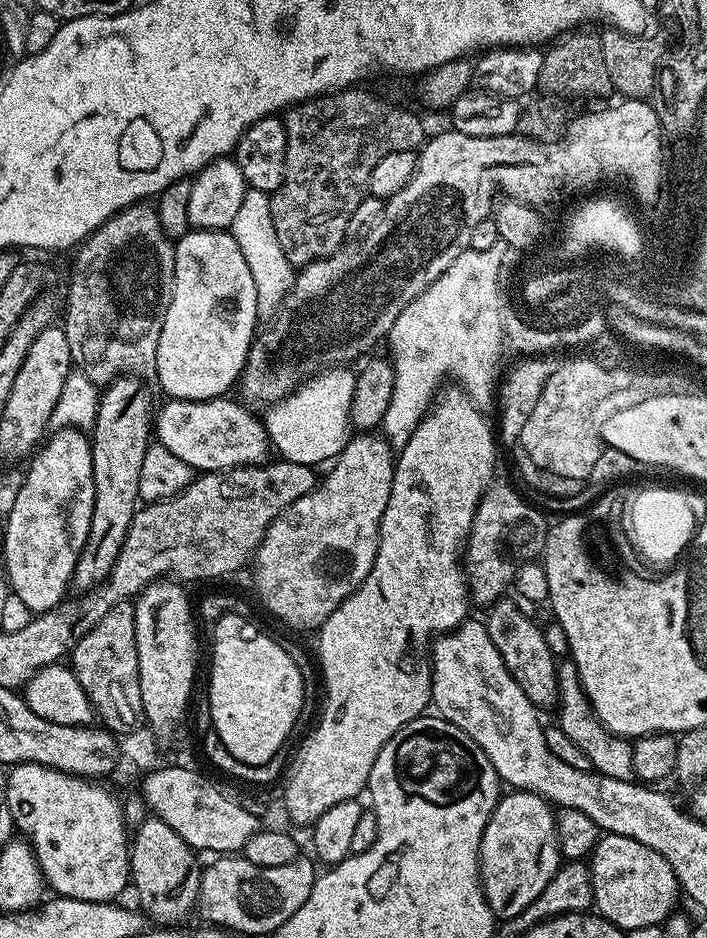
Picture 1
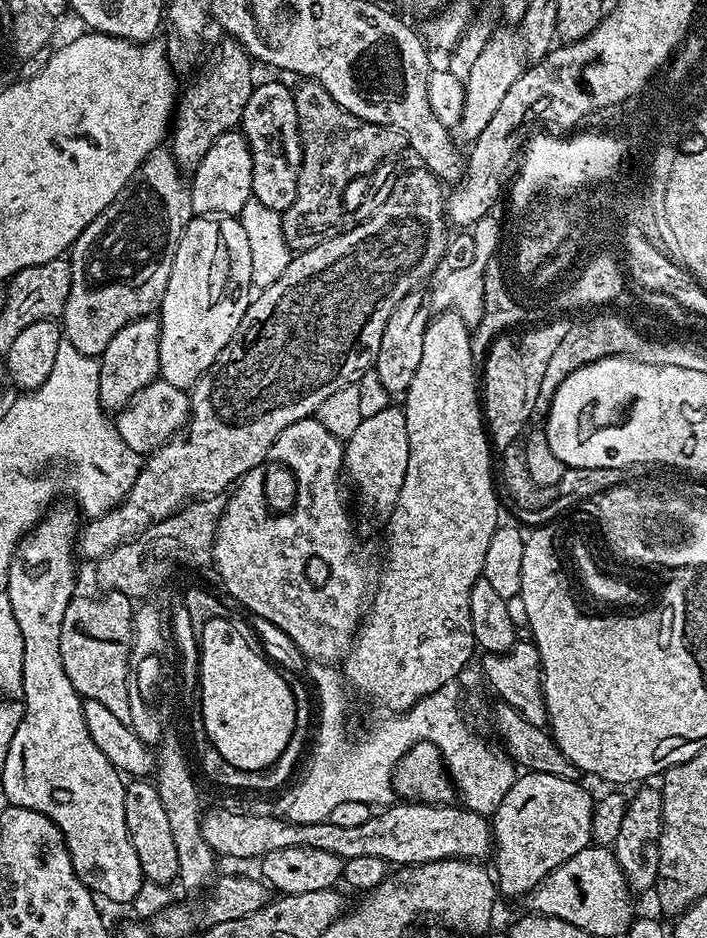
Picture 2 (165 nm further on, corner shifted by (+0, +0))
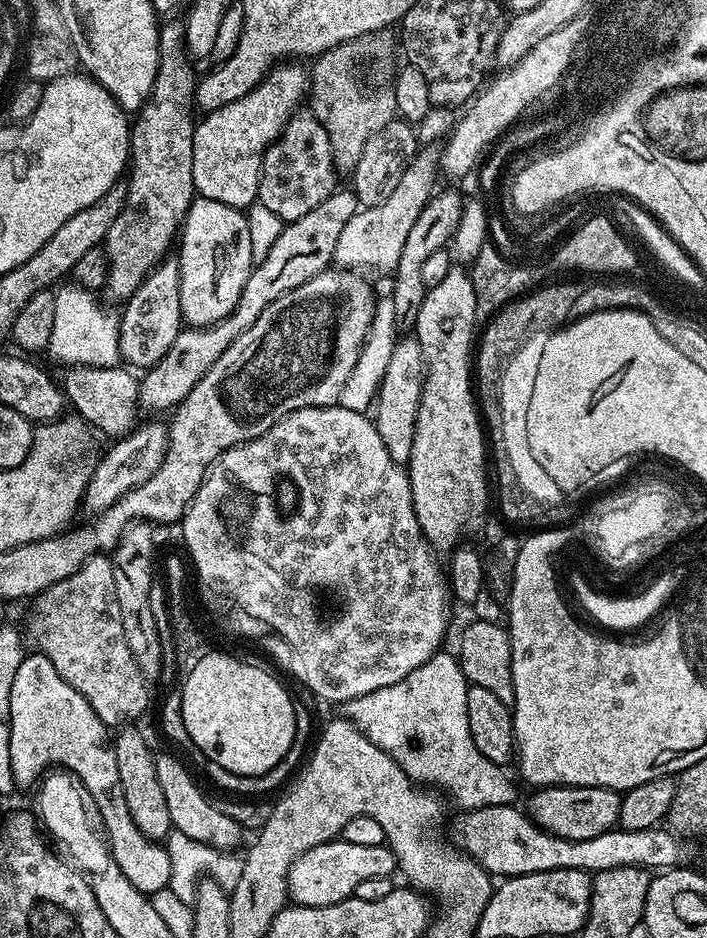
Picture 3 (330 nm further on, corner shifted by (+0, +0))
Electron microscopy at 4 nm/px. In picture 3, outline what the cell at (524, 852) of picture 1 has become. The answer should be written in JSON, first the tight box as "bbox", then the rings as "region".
{"bbox":[526,784,622,840],"region":[[[554,784],[551,788],[536,788],[533,793],[532,801],[526,805],[532,821],[538,827],[554,833],[555,836],[561,836],[567,840],[598,838],[598,834],[606,834],[619,825],[622,796],[615,788]]]}

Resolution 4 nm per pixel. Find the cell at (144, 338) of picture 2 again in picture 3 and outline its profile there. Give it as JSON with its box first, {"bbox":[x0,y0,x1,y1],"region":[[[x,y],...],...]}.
{"bbox":[119,258,184,370],"region":[[[165,258],[147,278],[134,290],[134,294],[123,301],[124,312],[119,313],[120,359],[133,369],[147,370],[153,368],[174,346],[174,338],[182,330],[184,315],[180,305],[180,262],[176,258]]]}

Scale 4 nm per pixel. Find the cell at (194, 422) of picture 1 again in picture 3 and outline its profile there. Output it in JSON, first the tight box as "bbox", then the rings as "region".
{"bbox":[62,366,140,438],"region":[[[72,366],[62,379],[62,387],[67,403],[74,407],[75,415],[85,424],[105,432],[111,438],[128,435],[137,427],[136,412],[140,398],[140,386],[137,377],[127,367],[93,368],[91,366]]]}

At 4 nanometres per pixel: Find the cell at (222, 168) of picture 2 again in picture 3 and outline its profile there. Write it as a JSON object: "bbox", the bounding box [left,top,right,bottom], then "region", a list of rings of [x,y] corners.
{"bbox":[193,63,310,210],"region":[[[277,63],[250,94],[207,113],[204,121],[193,127],[194,186],[199,195],[241,210],[257,199],[262,158],[310,92],[309,69],[300,64]]]}

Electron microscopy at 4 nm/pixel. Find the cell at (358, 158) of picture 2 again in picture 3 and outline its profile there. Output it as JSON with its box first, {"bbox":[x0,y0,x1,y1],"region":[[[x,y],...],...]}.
{"bbox":[306,28,398,174],"region":[[[383,28],[370,34],[362,34],[350,42],[342,42],[310,64],[310,95],[306,104],[314,118],[322,122],[326,138],[330,138],[330,150],[334,154],[337,173],[351,174],[362,158],[362,149],[382,126],[397,119],[396,99],[391,86],[380,88],[377,92],[367,92],[360,83],[364,76],[378,84],[386,77],[398,56],[398,36],[392,28]]]}

